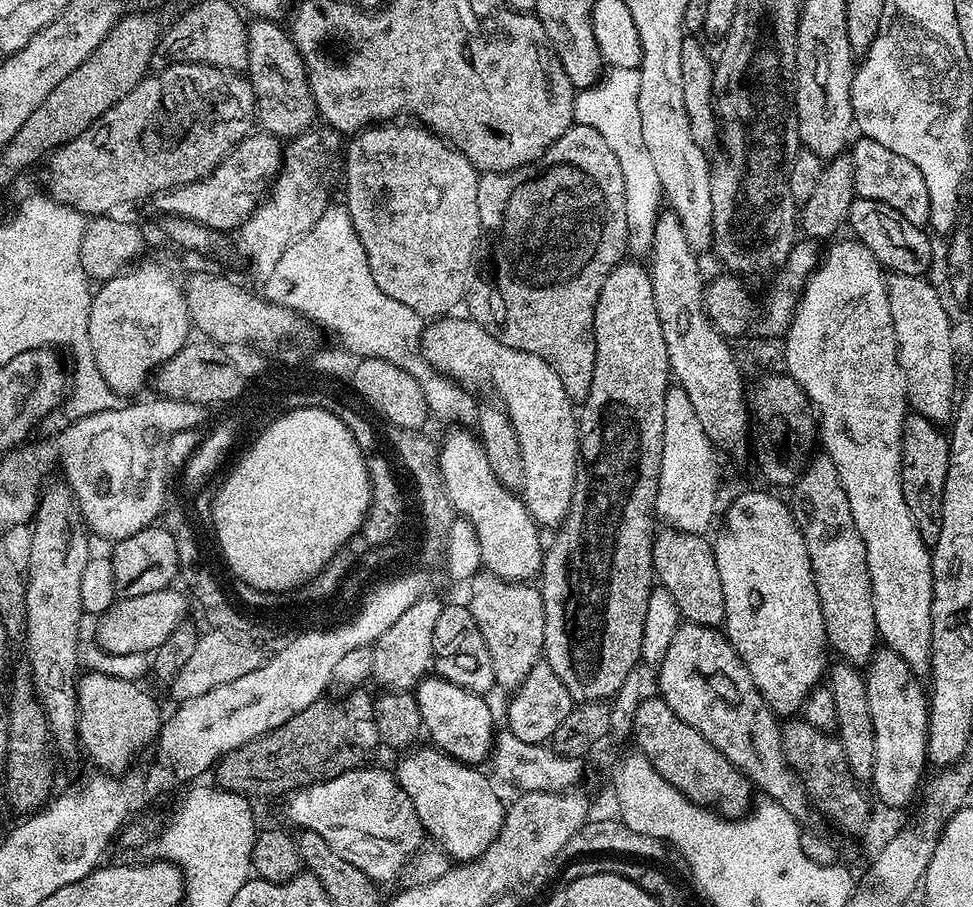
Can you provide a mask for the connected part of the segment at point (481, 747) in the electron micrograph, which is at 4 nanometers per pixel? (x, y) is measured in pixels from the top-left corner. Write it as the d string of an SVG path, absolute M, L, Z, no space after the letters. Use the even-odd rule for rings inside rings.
M429 674L416 685L414 695L422 714L423 731L435 747L463 764L480 766L483 760L485 763L489 759L494 727L492 712L481 693L471 692L440 676Z

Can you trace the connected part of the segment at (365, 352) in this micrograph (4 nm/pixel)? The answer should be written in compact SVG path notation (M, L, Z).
M329 206L318 218L315 226L305 236L299 236L295 242L278 258L278 266L263 281L262 286L271 293L274 304L288 310L300 309L315 316L333 331L335 343L353 352L356 358L382 358L386 362L394 362L406 374L410 374L422 386L422 394L426 394L426 406L429 417L433 421L441 420L444 424L456 424L461 420L464 424L475 425L478 420L478 404L467 396L459 383L453 382L448 376L437 372L427 363L421 352L421 336L426 327L425 321L410 306L402 306L402 302L394 302L390 294L382 294L378 290L378 282L374 282L374 274L370 274L370 262L366 258L366 250L354 230L354 222L350 218L347 207Z

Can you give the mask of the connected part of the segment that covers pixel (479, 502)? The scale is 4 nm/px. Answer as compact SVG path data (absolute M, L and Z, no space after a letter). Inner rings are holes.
M448 436L438 451L445 492L455 511L474 526L481 565L503 580L531 581L531 576L535 577L541 571L545 549L542 544L540 548L541 529L528 513L523 499L494 478L494 470L490 470L490 462L479 439Z

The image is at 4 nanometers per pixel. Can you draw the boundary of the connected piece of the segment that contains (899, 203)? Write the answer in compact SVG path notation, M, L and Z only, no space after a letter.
M857 139L857 144L853 143L850 148L852 165L854 166L854 186L857 196L865 196L874 202L886 202L886 206L894 206L906 222L914 222L914 226L924 228L932 219L930 214L930 190L926 190L926 181L922 179L922 170L914 166L907 158L902 158L899 154L894 154L894 150L889 150L887 146L881 146L880 143L873 140Z

